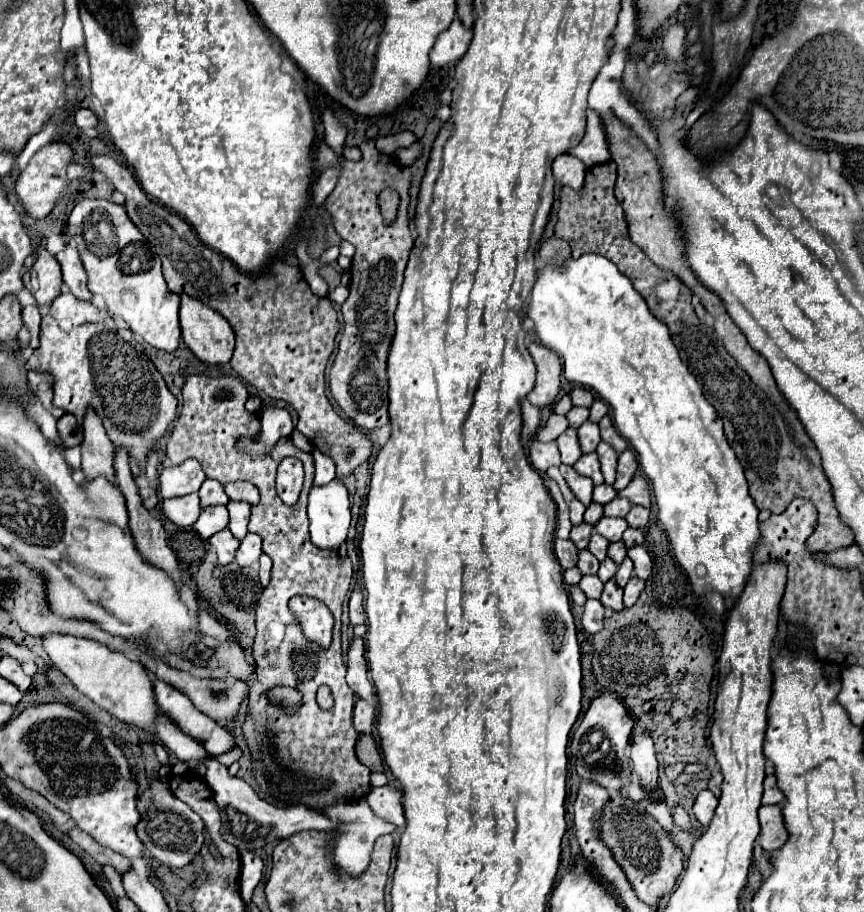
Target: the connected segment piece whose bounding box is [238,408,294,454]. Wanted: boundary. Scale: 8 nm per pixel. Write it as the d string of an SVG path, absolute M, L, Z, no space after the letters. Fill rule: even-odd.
M266 408L262 412L262 432L256 440L240 440L240 448L250 452L250 454L262 454L272 450L272 446L282 438L282 436L290 436L294 430L292 426L292 418L288 414L288 410L284 408Z

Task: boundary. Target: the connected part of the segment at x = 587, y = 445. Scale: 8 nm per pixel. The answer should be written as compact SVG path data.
M586 420L580 428L578 428L578 440L580 440L580 448L584 454L588 452L594 452L598 442L600 442L600 430L598 430L598 424Z

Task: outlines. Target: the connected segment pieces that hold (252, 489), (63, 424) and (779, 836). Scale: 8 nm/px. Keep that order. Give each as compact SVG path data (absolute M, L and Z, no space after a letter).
M228 482L224 486L224 490L230 500L246 500L250 504L258 504L258 500L260 500L256 486L252 486L250 482Z
M64 414L58 420L58 442L64 446L78 446L82 442L82 426L72 414Z
M760 806L760 836L758 844L766 854L778 850L786 840L788 832L782 822L782 808L780 806Z

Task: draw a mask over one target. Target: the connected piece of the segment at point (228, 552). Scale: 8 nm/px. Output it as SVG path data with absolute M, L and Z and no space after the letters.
M224 528L224 530L216 532L216 534L210 538L210 544L216 548L220 564L230 564L230 562L234 560L234 556L236 556L236 550L238 550L238 546L240 546L240 540L236 540L236 538L232 536L232 532L230 532L228 528Z

